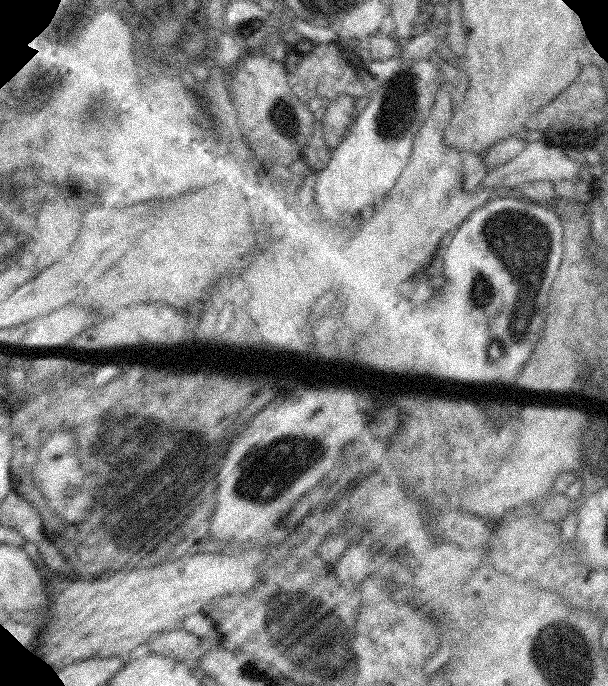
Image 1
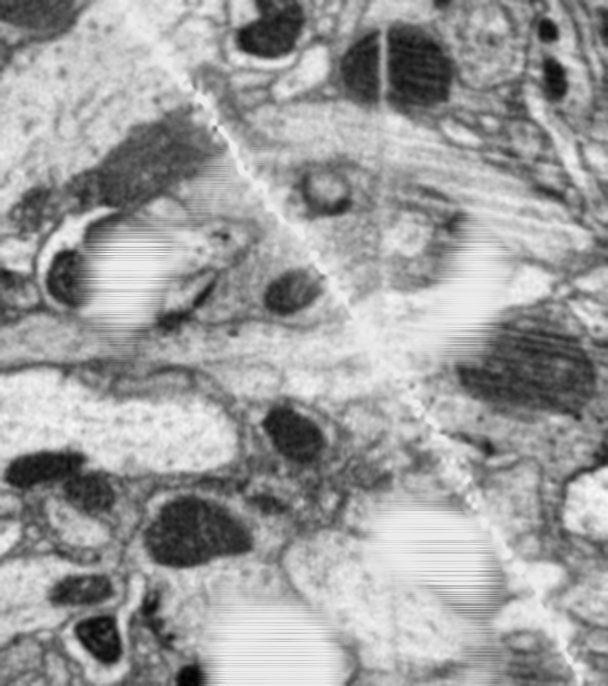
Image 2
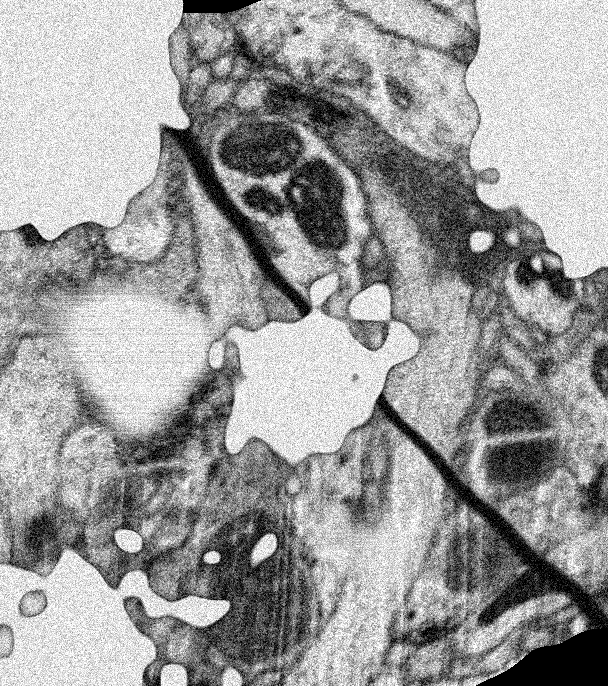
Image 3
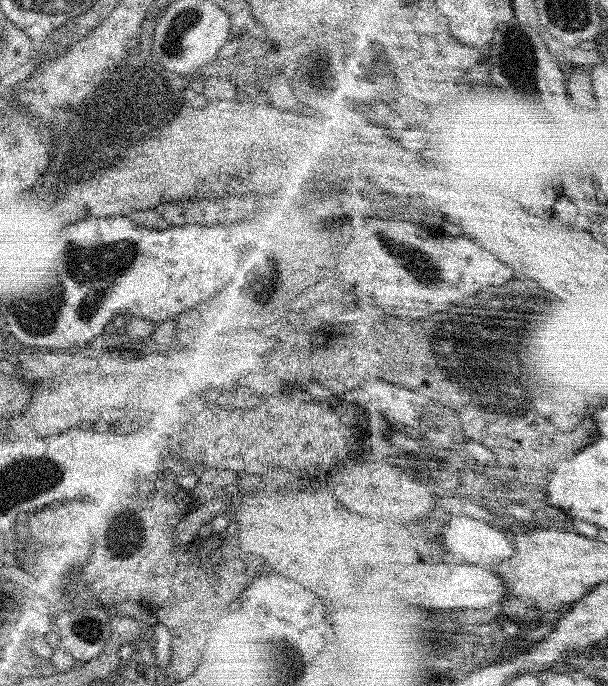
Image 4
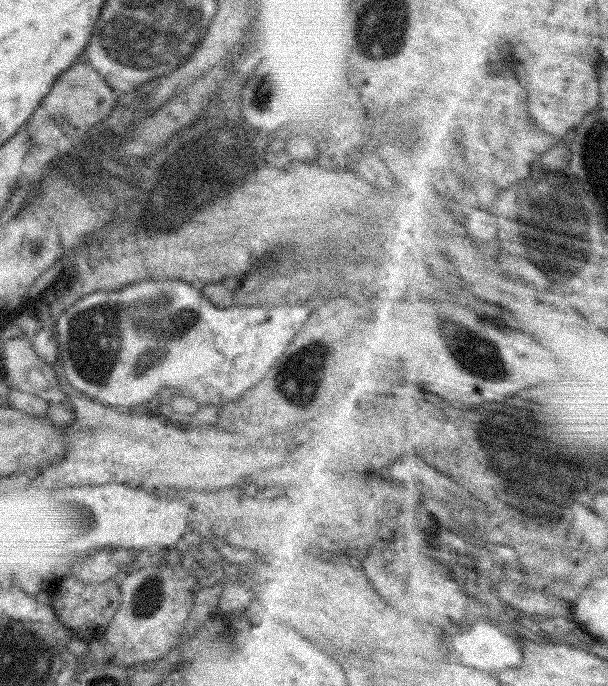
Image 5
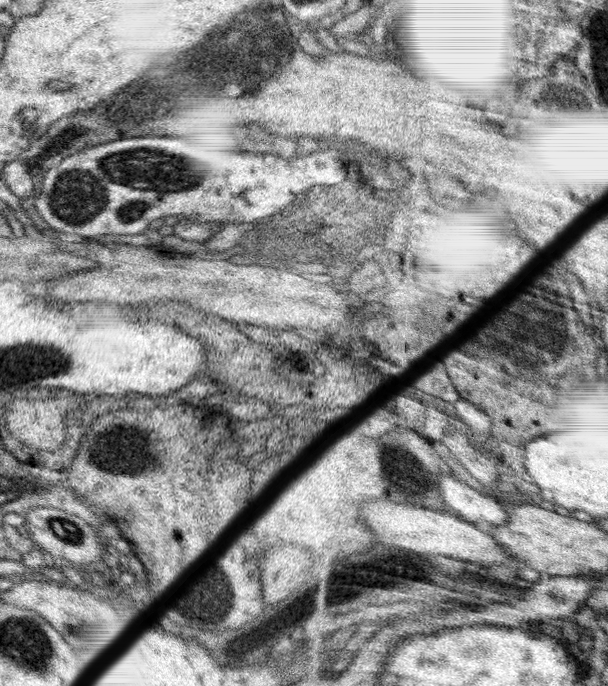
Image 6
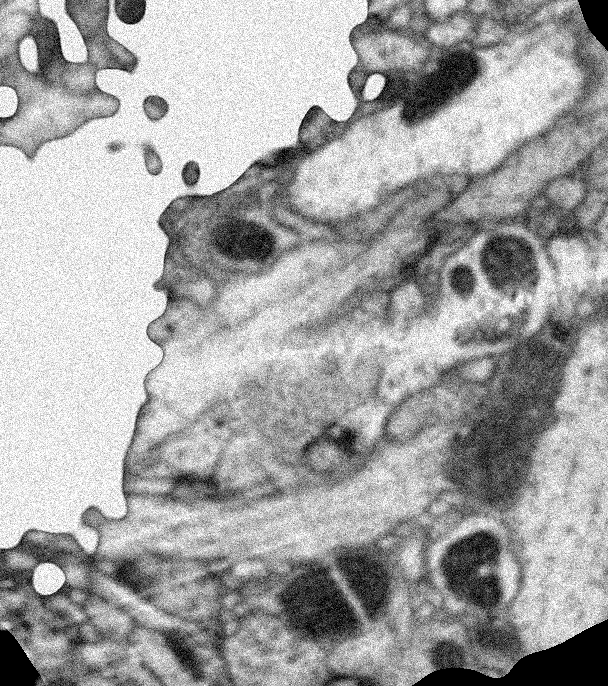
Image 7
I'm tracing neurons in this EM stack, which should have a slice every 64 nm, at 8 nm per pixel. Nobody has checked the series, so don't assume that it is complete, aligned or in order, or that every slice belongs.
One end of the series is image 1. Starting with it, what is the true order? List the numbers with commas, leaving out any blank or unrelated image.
1, 5, 4, 3, 6, 7, 2

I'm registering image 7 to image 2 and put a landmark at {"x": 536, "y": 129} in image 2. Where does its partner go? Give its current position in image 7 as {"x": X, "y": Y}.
{"x": 184, "y": 615}

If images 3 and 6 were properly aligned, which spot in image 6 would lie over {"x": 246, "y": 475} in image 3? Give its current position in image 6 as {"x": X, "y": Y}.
{"x": 426, "y": 333}

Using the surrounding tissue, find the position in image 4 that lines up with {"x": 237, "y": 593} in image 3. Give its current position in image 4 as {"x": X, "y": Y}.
{"x": 510, "y": 361}

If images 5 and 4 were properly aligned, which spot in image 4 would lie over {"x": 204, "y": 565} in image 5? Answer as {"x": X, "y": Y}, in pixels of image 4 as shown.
{"x": 178, "y": 497}

